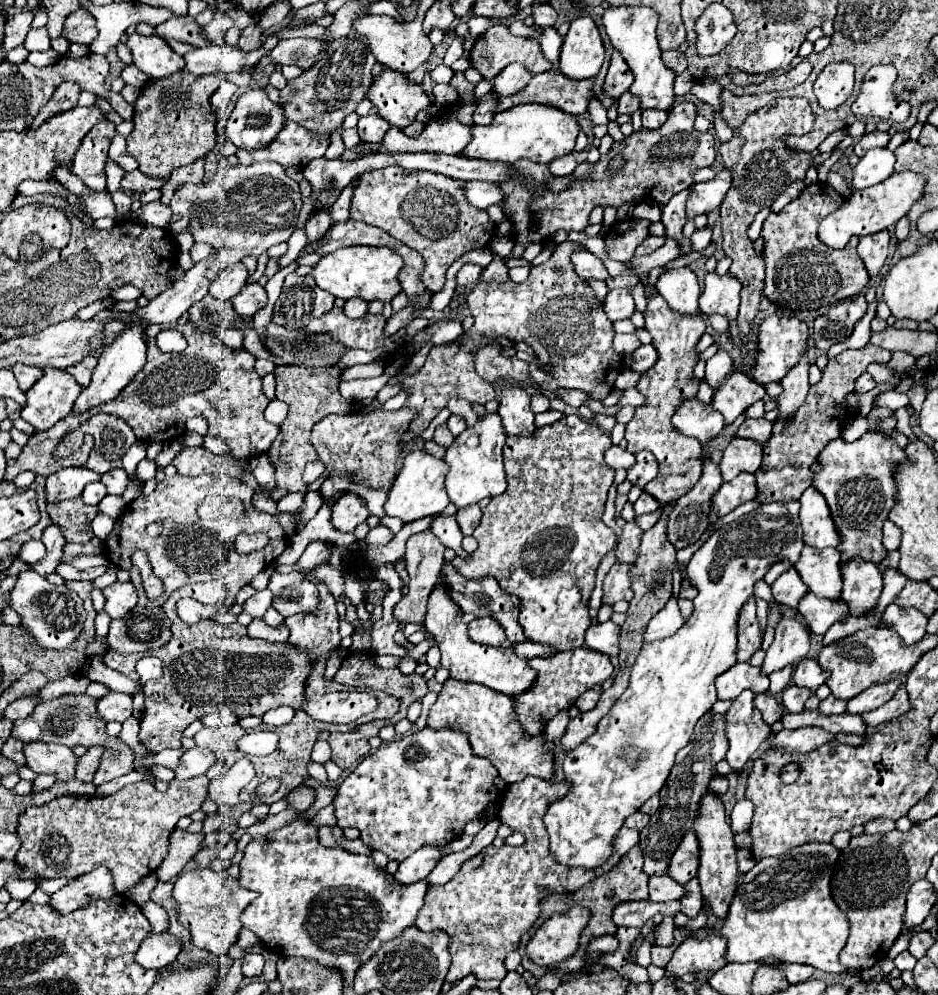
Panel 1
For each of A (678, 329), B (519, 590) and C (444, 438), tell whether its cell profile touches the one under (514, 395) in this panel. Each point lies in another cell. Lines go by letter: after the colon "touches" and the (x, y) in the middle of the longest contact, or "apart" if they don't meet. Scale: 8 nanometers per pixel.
A: apart
B: touches (522, 436)
C: apart

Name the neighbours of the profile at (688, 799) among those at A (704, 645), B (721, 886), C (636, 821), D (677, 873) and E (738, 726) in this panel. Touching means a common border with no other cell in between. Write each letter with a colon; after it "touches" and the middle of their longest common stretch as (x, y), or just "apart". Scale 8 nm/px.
A: touches (681, 749)
B: touches (698, 808)
C: touches (647, 823)
D: touches (675, 850)
E: touches (726, 736)

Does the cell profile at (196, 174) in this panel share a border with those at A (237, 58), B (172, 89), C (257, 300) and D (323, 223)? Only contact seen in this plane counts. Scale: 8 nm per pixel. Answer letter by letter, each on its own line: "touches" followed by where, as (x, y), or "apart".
A: apart
B: touches (185, 165)
C: apart
D: apart

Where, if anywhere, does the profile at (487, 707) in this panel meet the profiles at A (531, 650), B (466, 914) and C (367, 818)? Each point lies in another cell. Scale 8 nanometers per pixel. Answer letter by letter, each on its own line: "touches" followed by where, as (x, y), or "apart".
A: apart
B: touches (527, 777)
C: touches (469, 744)

